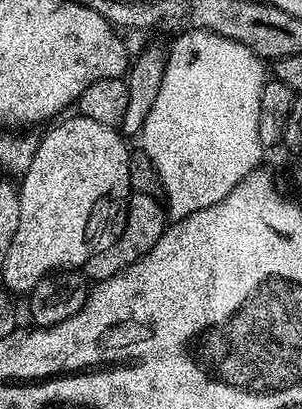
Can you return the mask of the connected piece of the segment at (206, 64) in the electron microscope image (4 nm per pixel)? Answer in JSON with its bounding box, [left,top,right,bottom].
[140,31,268,220]

